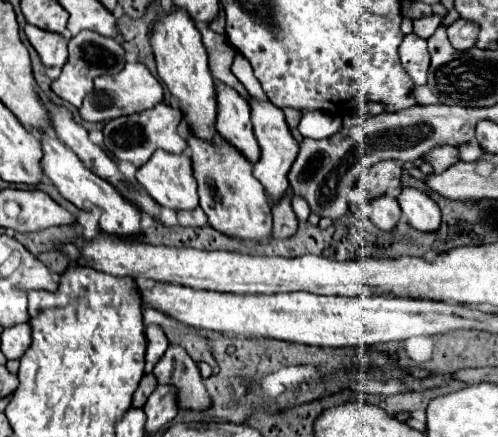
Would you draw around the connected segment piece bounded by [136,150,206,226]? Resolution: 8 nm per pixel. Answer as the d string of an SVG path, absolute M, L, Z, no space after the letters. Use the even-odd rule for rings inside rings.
M156 150L152 154L152 158L144 166L138 168L136 182L160 206L172 208L172 210L184 210L184 212L178 212L178 224L180 226L206 226L204 210L198 206L198 192L196 192L198 184L196 184L196 178L192 174L192 162L190 162L188 154L170 154L170 152L164 152L164 150Z

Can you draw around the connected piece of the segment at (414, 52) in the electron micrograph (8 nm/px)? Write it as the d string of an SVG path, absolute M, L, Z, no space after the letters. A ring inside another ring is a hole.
M408 34L408 36L404 36L398 54L400 54L402 66L408 72L408 76L418 86L426 84L426 72L430 66L430 54L426 48L426 40L418 38L416 34Z

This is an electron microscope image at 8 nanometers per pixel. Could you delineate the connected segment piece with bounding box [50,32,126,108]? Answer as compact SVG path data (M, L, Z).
M80 32L76 36L72 36L68 40L68 60L62 68L62 74L58 80L54 80L50 84L52 92L56 96L60 96L62 100L70 102L72 106L80 108L82 104L82 98L92 92L92 80L96 76L102 76L102 74L114 74L114 72L120 72L124 68L124 48L112 40L112 38L104 38L96 32Z

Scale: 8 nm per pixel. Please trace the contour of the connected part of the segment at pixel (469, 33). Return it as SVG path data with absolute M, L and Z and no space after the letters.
M458 18L452 26L448 26L446 32L448 32L450 44L452 44L456 50L464 52L464 50L468 50L468 48L474 46L476 36L478 36L478 26L472 24L472 22L468 22L468 20Z

